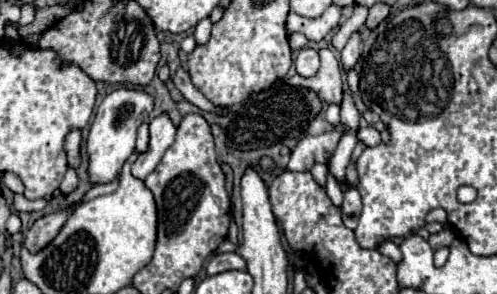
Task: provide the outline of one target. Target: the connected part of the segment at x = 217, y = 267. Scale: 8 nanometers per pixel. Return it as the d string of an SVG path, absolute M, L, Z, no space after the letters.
M220 253L220 255L214 255L210 259L208 267L206 267L208 275L216 275L216 273L222 273L222 271L230 271L230 269L244 271L246 261L238 253Z

